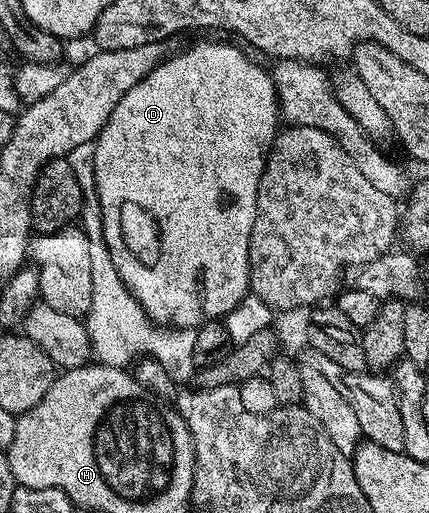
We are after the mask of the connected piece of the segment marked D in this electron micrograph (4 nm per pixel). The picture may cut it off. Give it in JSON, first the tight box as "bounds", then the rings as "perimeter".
{"bounds":[94,40,282,330],"perimeter":[[[200,40],[197,44],[182,49],[177,56],[169,55],[154,70],[150,70],[150,74],[146,74],[146,78],[138,82],[138,86],[126,90],[122,102],[114,106],[114,114],[110,114],[106,126],[94,141],[94,180],[102,210],[106,244],[114,258],[114,266],[118,266],[118,272],[122,274],[122,280],[154,324],[195,330],[209,320],[227,317],[250,292],[248,255],[250,234],[256,217],[256,195],[260,175],[264,173],[266,149],[276,139],[282,117],[271,71],[255,64],[247,56],[249,53],[243,47],[240,48],[235,48],[232,44],[215,44],[212,40]]]}

